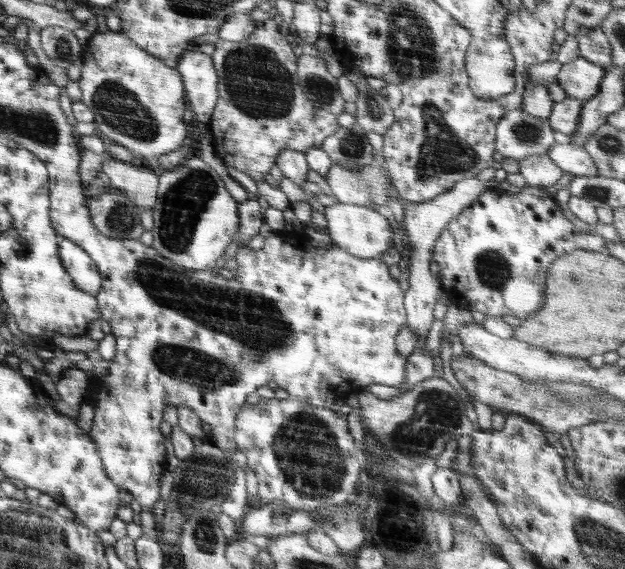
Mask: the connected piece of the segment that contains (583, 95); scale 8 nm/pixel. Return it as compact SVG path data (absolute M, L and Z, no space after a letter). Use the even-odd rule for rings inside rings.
M578 56L576 59L562 64L556 85L564 89L568 98L578 99L580 102L586 103L599 92L604 72L603 66Z

